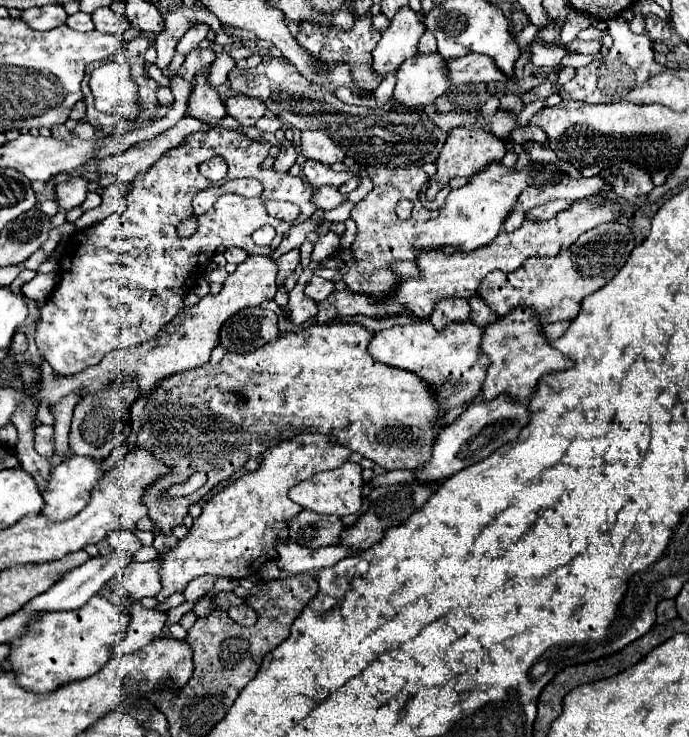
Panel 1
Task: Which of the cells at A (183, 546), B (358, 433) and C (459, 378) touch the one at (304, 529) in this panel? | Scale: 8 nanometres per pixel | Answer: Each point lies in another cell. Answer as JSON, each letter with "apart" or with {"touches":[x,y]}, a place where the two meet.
{"A":{"touches":[287,523]},"B":"apart","C":"apart"}

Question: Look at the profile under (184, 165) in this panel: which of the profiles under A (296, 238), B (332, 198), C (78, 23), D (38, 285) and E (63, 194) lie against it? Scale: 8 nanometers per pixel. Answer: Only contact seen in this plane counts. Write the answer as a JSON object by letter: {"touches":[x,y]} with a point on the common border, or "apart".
{"A":{"touches":[281,239]},"B":{"touches":[312,200]},"C":"apart","D":{"touches":[51,291]},"E":"apart"}

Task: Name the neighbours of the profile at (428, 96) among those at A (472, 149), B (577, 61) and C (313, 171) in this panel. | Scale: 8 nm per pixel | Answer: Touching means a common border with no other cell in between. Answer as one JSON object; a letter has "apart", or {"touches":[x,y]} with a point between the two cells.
{"A":"apart","B":"apart","C":"apart"}

